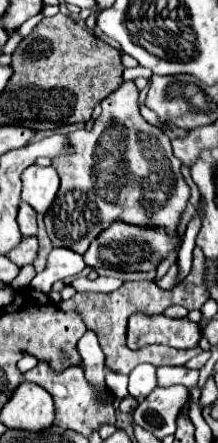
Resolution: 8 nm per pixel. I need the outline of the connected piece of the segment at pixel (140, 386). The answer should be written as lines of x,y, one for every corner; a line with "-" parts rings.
149,363
137,365
135,371
129,373
129,395
137,401
143,401
157,387
155,367

